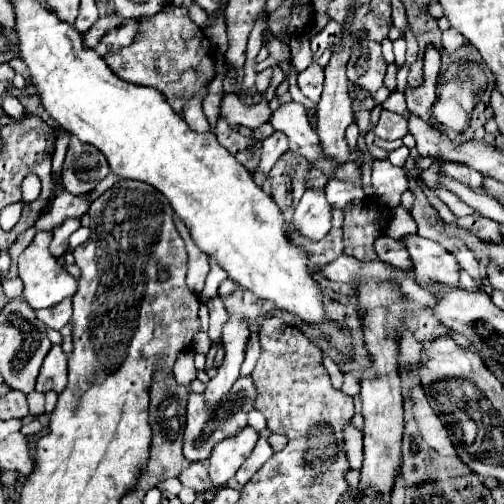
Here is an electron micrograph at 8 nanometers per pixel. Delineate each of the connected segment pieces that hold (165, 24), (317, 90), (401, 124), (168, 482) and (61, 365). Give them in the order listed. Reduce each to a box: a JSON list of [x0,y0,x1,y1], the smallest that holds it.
[[104,4,216,116],[298,64,324,102],[374,110,408,140],[156,478,182,494],[36,346,66,392]]

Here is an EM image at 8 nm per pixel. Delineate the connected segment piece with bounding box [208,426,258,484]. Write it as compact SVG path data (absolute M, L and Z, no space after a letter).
M250 426L240 430L232 438L224 438L214 446L208 460L208 472L214 484L226 484L242 466L242 462L252 454L258 440L258 432Z

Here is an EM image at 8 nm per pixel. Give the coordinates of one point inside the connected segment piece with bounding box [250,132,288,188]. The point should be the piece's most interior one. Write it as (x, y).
(272, 148)

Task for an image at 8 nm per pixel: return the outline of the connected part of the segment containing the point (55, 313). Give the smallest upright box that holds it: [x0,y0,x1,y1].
[36,298,72,330]

